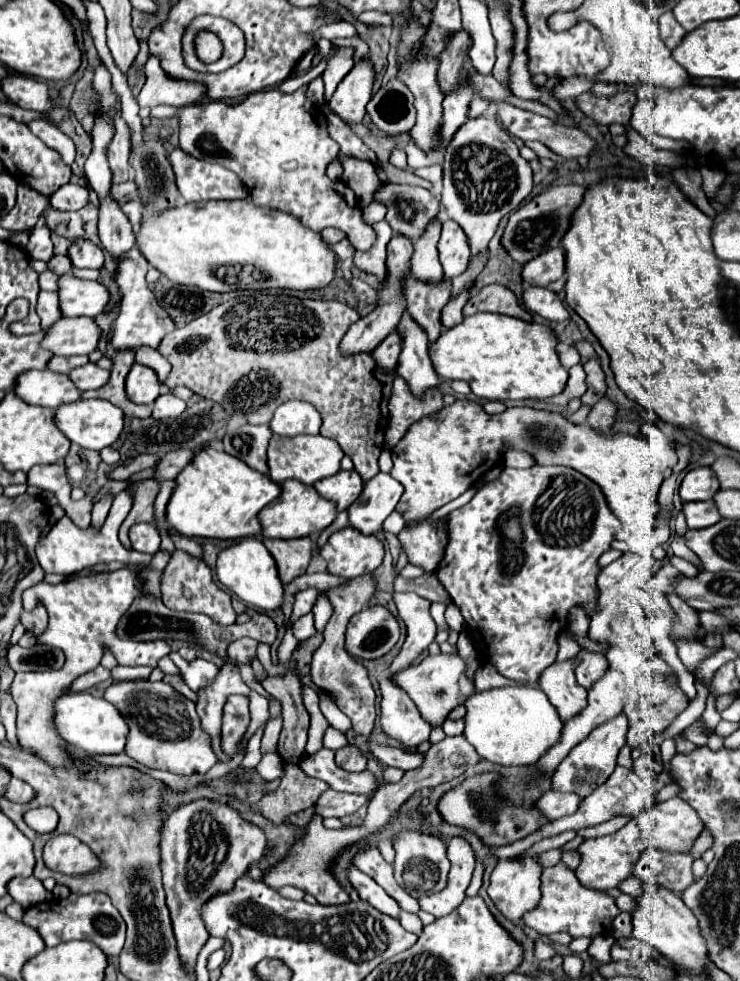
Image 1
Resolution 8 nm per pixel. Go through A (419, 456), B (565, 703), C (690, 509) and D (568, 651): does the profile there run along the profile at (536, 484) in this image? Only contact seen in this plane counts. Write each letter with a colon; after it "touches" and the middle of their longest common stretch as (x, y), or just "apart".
A: touches (586, 477)
B: touches (542, 671)
C: apart
D: touches (557, 643)

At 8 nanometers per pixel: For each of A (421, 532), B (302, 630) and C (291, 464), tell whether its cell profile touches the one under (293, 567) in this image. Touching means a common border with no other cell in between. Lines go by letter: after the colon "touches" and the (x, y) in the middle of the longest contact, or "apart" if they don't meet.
A: apart
B: apart
C: apart

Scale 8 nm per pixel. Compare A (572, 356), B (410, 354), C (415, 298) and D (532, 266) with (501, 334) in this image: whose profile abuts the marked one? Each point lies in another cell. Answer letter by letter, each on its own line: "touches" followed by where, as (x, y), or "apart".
A: touches (561, 363)
B: touches (431, 362)
C: touches (437, 337)
D: apart

